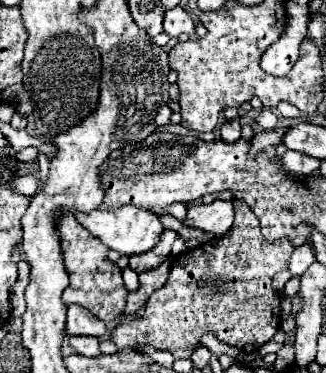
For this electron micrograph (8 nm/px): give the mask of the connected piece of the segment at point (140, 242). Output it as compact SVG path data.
M122 206L118 210L112 212L104 212L104 210L92 210L90 214L78 214L78 222L96 238L100 238L102 244L106 244L108 248L126 254L126 256L134 256L134 254L142 254L152 250L158 240L160 234L164 230L164 226L160 224L160 218L144 208L134 208L134 206Z

